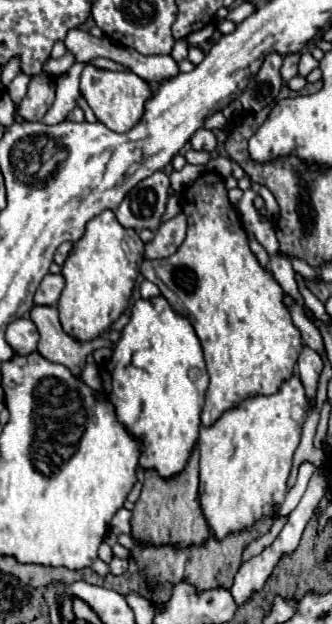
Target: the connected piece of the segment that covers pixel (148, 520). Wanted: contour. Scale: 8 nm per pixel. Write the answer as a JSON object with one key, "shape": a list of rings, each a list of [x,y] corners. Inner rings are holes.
{"shape":[[[194,446],[186,468],[172,478],[162,478],[154,468],[146,470],[142,494],[132,510],[132,536],[144,544],[176,546],[202,544],[210,536],[198,496],[198,446]]]}

